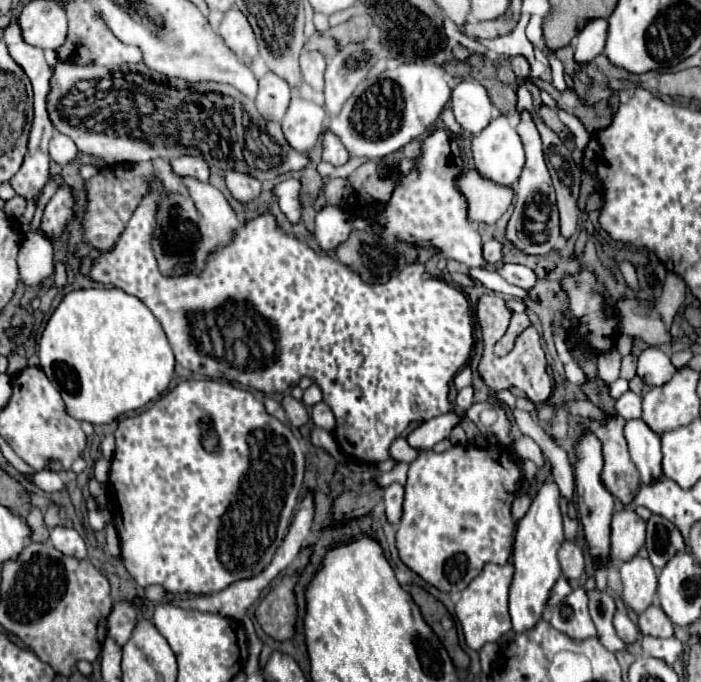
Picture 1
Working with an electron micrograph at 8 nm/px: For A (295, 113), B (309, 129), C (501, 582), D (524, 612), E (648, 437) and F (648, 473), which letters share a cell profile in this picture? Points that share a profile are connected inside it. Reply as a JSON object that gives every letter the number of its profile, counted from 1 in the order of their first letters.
{"A":1,"B":1,"C":2,"D":3,"E":4,"F":4}

